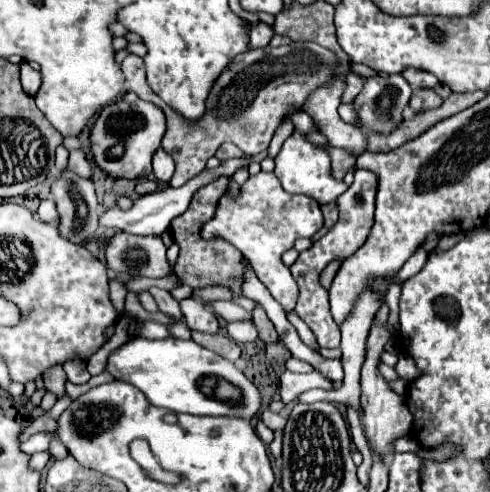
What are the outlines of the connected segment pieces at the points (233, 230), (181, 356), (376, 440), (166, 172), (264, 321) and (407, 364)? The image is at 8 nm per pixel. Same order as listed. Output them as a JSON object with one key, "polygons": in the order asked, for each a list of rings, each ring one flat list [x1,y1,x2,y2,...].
{"polygons":[[[258,173,250,175,250,179,240,187,236,197,224,193,216,205,216,213,208,219,200,235,202,239,220,237,234,245,252,265,258,279,268,287,272,297,282,305,282,309,294,311,298,299,298,287,292,279,292,273,286,265,282,265,282,253,294,247,298,237,312,237,324,225,324,217,316,199,308,195,290,195,280,189,280,183,274,173]],[[134,337,110,355,106,369,114,375,114,379,132,383,144,391,152,405,172,413,242,417,250,421,262,407,260,391,232,361,208,351,192,339,182,341,170,337,150,341]],[[384,303,374,319,374,325,370,329,370,337,368,337,368,351,366,351,366,361,362,367,362,377,360,377,360,385,362,385,362,395,360,395,360,407,362,407,362,425,364,425,364,435,370,441,374,453,382,459,382,461,390,461,390,457,394,455,394,441,398,437,404,437,410,433,412,429,412,413,408,411,404,399,400,395,396,395,388,383,384,381,384,377,378,371,378,363,380,363,380,353,384,351,384,345,390,341,390,333,386,329,386,319,388,319,388,305]],[[164,149,156,151,156,155,154,155,154,177,156,177,160,183,166,183,166,185,168,185,170,179,172,179,172,175,174,175,172,157,168,157]],[[260,305,254,309,252,317,254,317,254,325,256,325,256,329,258,329,258,337,260,337,264,343,280,343,280,337,278,337,278,333,276,333,272,321,268,319,268,315,264,313,264,309,262,309]],[[400,355,400,361,396,363,396,373,400,379,404,379,406,383,410,383,410,379,416,379,416,375,420,375,420,371,416,371,414,361,408,355]]]}

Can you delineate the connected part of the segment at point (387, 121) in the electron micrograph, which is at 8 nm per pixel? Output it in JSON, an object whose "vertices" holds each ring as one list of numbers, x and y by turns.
{"vertices":[[402,75,370,77,360,95,352,101,358,111,358,127,388,135,402,121,402,111,412,97,412,89]]}

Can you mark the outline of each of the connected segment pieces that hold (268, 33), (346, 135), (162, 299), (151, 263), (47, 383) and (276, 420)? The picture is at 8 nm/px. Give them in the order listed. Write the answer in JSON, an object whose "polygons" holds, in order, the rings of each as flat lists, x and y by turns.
{"polygons":[[[260,23,260,25,252,27,252,31,250,31,250,45,254,49,262,49,262,47,266,47,270,43,272,35,274,35,272,27,266,25,266,23]],[[340,69,340,75,336,75,336,83,330,83,328,87,318,87,312,93,312,99,304,105,304,111,320,123,322,133,328,137,330,145,346,149,350,155,360,157,366,151,366,135,352,127,350,123,344,123,338,115,340,105,340,79,344,79,346,69]],[[152,287,150,291,154,293,154,299,156,299,156,303,158,303,158,307,160,307,160,311,162,311,164,315,168,315,168,317,172,317,172,319,178,319,178,321,184,319,178,301,176,301,168,291,158,289,158,287]],[[116,231,104,245,106,265,126,277,166,277,172,267,160,235,132,235]],[[52,365,52,369,48,369,44,375,44,387,48,391,54,391,58,397,64,395,64,381,66,381,66,373,62,369,62,365]],[[266,409,262,413,262,421,272,431,281,430,283,431,287,420,278,415,277,413]]]}

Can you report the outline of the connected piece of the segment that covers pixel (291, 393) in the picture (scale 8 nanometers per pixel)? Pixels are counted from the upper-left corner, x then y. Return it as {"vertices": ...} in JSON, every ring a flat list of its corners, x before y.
{"vertices":[[284,371,280,375,280,399,282,403,290,403,294,401,300,393,308,391,308,389,326,389,330,391,334,385,328,377,324,377,320,371,312,371,312,373,292,373,292,371]]}

